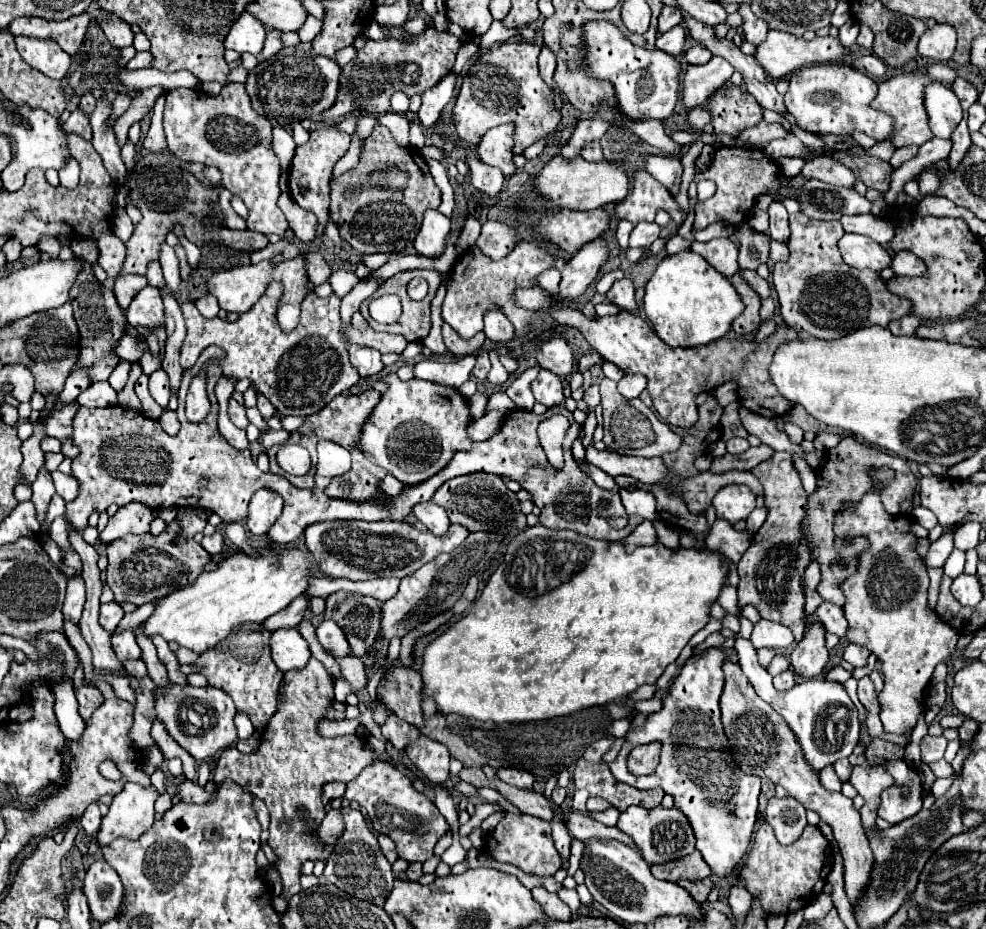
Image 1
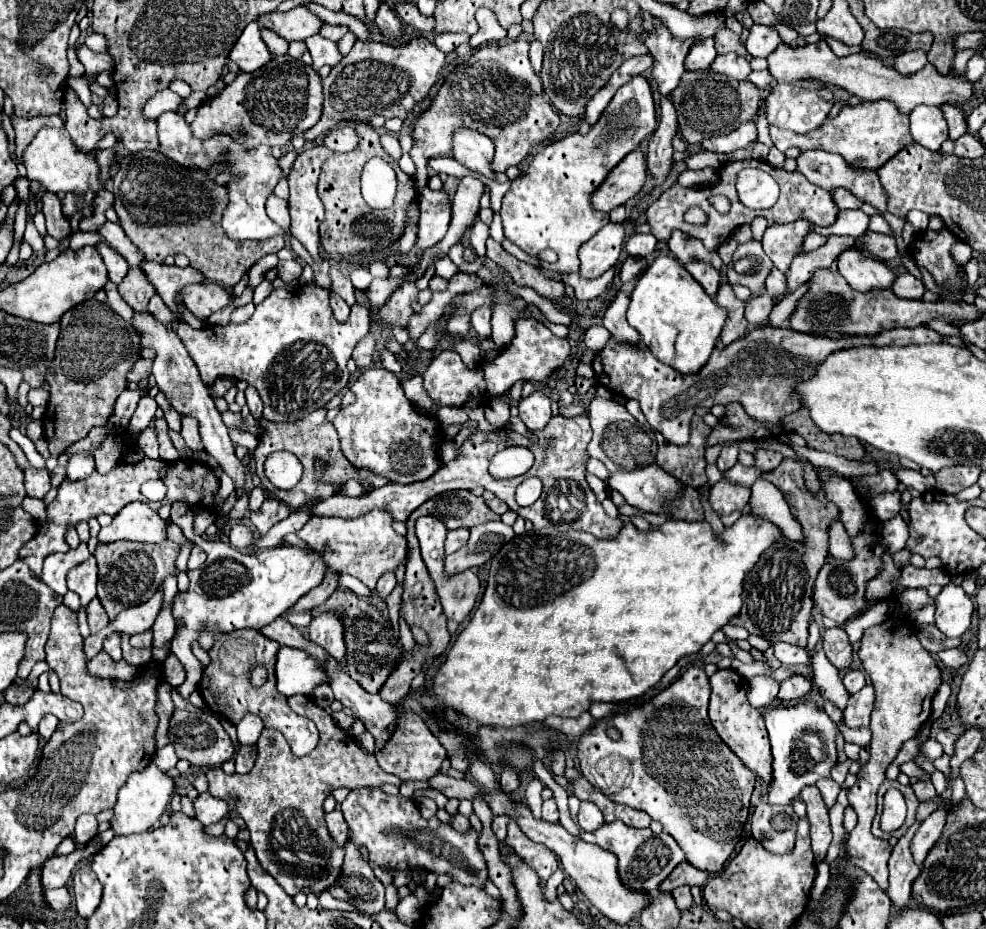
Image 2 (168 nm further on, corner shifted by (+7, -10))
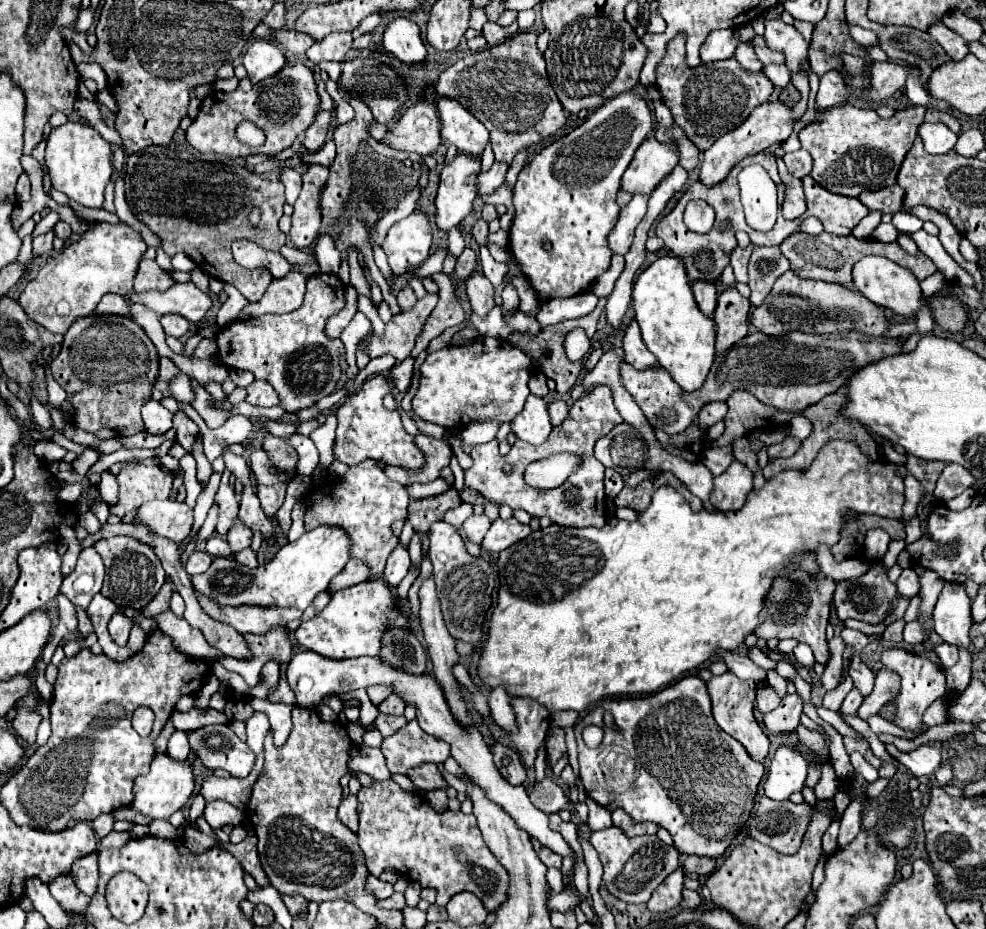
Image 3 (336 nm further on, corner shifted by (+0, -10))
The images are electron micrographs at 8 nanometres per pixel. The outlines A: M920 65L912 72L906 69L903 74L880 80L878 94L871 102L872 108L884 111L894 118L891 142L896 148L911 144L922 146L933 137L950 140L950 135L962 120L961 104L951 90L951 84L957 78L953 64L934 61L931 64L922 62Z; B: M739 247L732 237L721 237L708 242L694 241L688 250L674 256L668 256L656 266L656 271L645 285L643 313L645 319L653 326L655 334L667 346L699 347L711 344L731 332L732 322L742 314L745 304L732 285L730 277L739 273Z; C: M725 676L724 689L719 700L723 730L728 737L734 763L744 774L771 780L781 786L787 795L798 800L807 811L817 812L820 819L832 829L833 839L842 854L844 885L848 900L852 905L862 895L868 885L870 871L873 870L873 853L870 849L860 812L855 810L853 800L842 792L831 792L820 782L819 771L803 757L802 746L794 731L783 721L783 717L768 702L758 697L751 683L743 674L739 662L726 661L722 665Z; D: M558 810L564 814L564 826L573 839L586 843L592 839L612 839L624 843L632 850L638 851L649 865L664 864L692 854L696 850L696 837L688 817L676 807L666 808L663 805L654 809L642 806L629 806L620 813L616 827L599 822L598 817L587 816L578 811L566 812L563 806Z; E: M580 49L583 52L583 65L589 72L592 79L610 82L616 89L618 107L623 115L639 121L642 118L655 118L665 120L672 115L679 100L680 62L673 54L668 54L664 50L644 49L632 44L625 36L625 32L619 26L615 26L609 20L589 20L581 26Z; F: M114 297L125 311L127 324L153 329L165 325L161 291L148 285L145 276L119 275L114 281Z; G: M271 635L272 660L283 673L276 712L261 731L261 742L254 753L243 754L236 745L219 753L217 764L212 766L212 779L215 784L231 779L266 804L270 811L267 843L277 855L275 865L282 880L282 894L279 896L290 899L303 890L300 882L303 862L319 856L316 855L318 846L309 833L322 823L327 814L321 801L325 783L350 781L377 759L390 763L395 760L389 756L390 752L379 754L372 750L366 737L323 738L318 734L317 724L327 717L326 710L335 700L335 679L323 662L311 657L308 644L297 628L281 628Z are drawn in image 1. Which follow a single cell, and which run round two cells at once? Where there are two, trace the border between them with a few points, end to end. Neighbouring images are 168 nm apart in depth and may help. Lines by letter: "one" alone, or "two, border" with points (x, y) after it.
A: two, border (950, 87), (943, 83), (934, 82), (925, 89), (922, 95), (929, 129), (934, 136)
B: two, border (689, 249), (699, 253), (728, 279)
C: one
D: two, border (616, 827), (625, 832), (641, 852)
E: one
F: two, border (147, 285), (144, 285), (133, 296), (126, 311)
G: two, border (311, 657), (300, 668), (290, 669), (283, 673)

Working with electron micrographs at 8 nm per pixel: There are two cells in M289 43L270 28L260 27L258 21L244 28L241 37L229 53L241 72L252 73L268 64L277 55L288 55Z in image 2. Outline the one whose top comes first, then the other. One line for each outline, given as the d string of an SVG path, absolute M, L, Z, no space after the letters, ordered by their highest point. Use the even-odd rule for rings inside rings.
M258 21L246 25L228 58L239 66L241 72L248 73L259 70L274 58L261 38Z
M260 27L260 34L263 42L267 45L267 49L273 57L277 55L288 55L289 43L282 36L278 36L274 30L270 28Z

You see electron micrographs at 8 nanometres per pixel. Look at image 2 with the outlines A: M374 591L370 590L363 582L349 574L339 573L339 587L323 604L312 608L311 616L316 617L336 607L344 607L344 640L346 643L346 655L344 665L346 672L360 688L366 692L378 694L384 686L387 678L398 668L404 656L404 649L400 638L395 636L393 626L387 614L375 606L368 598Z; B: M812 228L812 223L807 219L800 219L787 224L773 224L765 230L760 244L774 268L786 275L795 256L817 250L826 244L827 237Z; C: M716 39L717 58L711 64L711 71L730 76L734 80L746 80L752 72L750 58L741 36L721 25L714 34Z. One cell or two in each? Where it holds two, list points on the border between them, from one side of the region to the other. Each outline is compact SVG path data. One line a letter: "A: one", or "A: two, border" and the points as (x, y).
A: two, border (339, 587), (346, 588), (357, 596), (363, 596), (367, 599)
B: two, border (811, 228), (803, 238), (802, 252)
C: two, border (718, 55), (734, 51), (739, 55), (747, 56)

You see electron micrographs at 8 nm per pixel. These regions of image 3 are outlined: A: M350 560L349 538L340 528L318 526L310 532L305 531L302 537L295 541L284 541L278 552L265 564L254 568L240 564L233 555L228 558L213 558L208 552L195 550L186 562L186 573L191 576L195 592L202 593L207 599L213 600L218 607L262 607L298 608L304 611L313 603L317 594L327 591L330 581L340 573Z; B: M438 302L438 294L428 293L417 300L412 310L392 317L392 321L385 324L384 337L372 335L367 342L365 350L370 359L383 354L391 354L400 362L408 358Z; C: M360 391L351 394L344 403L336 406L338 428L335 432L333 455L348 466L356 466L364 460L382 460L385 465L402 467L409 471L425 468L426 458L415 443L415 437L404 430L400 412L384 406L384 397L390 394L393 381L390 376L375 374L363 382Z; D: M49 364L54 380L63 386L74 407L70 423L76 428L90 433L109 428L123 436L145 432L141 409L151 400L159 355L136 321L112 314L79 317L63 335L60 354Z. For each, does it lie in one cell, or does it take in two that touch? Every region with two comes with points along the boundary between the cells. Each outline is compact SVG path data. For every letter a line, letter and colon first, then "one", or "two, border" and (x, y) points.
A: two, border (213, 558), (209, 566), (202, 573), (196, 573), (191, 576)
B: one
C: one
D: one

